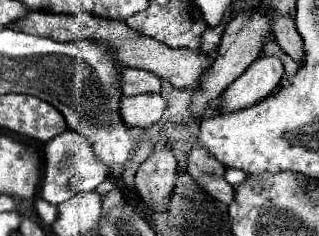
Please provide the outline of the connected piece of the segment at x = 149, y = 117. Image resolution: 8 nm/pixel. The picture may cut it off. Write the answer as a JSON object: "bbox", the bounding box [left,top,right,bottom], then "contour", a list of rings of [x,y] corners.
{"bbox":[121,93,167,129],"contour":[[[145,93],[145,95],[127,97],[121,101],[121,119],[125,121],[125,125],[147,129],[159,123],[165,107],[167,107],[167,99],[161,93]]]}

